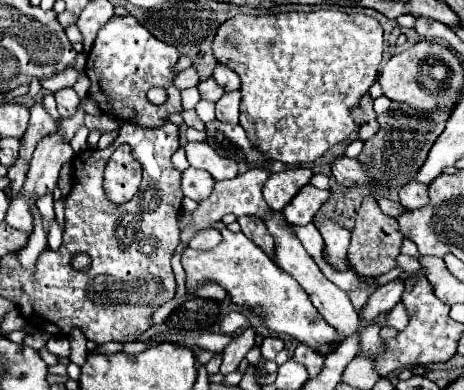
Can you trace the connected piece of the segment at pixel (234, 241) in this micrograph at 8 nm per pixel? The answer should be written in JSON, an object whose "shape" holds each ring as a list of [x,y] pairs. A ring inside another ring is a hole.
{"shape":[[[226,226],[220,232],[222,242],[216,248],[208,252],[186,248],[182,252],[188,292],[192,292],[202,280],[216,280],[226,288],[236,304],[250,306],[254,312],[262,314],[266,326],[276,334],[292,334],[312,350],[320,350],[320,346],[340,346],[344,342],[344,336],[334,326],[330,326],[324,316],[320,316],[302,286],[288,272],[278,268],[264,254],[264,250],[260,250],[242,232],[230,232]]]}

